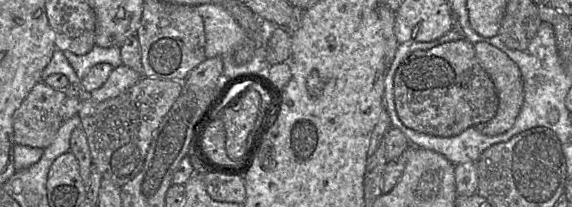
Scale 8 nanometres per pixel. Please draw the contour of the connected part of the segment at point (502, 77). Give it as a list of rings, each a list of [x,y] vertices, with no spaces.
[[[485,42],[474,44],[476,57],[492,79],[497,95],[496,115],[481,131],[487,136],[496,136],[511,129],[524,102],[523,77],[517,64],[504,52]]]

